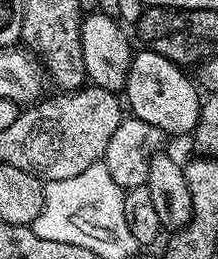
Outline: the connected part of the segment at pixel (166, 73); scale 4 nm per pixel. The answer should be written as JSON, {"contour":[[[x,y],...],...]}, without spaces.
{"contour":[[[142,48],[139,51],[139,54],[137,51],[131,57],[126,77],[124,102],[129,113],[133,117],[160,128],[163,135],[189,135],[196,128],[202,107],[199,87],[192,81],[191,75],[190,78],[186,75],[189,73],[183,67],[169,62],[164,56],[157,54],[155,50]]]}

